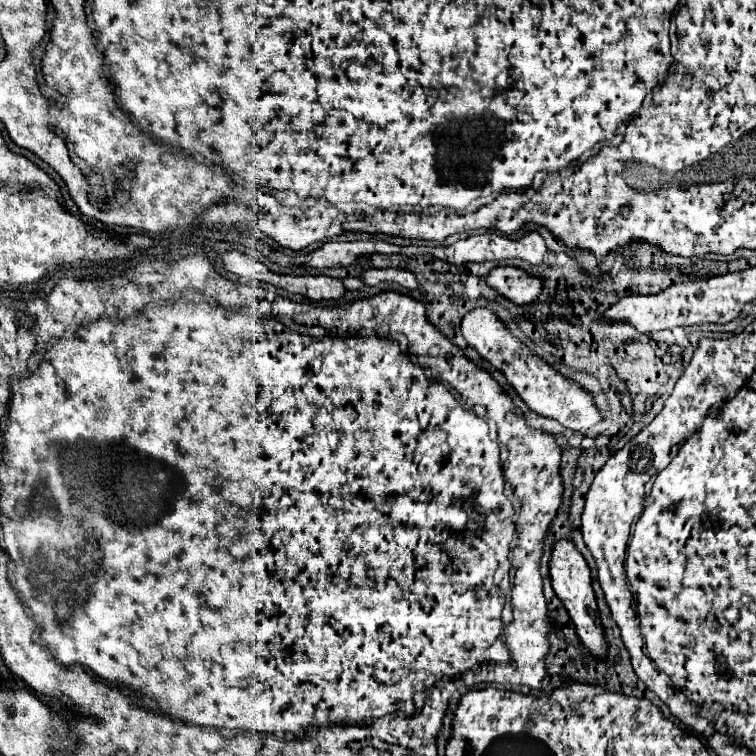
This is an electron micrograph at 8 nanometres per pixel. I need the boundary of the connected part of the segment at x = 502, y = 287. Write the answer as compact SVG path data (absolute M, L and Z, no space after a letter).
M494 267L488 277L488 285L492 285L500 295L510 299L516 305L528 305L538 299L544 289L544 279L536 275L528 275L520 267Z

